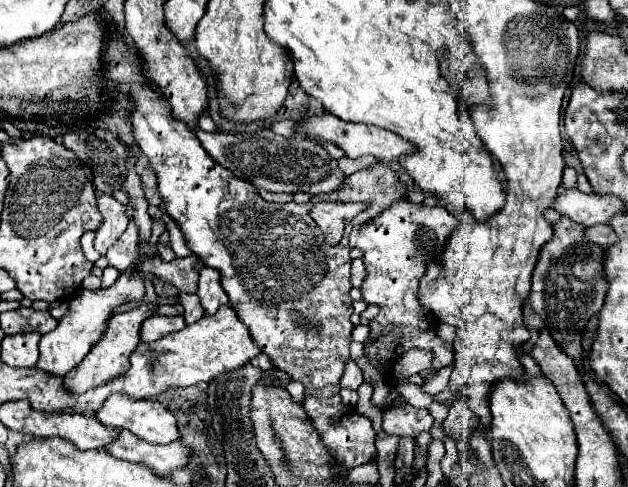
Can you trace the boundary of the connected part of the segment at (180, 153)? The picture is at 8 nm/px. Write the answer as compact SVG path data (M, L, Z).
M109 22L109 40L105 44L105 70L103 76L111 82L129 82L131 84L131 96L137 106L137 110L131 114L133 124L133 136L141 148L141 152L149 158L149 164L153 166L157 180L159 180L159 192L165 200L167 214L175 220L179 230L185 236L187 248L199 256L205 266L219 270L221 274L221 286L227 292L233 310L241 318L241 322L249 328L253 342L269 356L273 366L291 380L299 380L305 386L305 398L303 406L307 416L311 418L315 430L325 440L331 452L337 452L337 460L341 460L347 468L355 468L359 464L367 464L377 458L375 450L375 430L369 418L358 414L356 411L347 409L341 402L341 396L337 396L339 380L343 376L343 366L349 360L349 344L351 344L351 330L353 324L349 316L353 314L351 306L351 282L349 282L349 270L351 270L352 259L350 258L349 234L355 224L369 222L371 218L379 216L387 206L393 202L407 198L407 188L401 184L399 176L387 166L385 162L375 162L373 166L359 170L351 176L345 176L343 186L331 194L325 196L313 196L313 202L317 200L337 200L337 202L369 202L371 206L357 214L355 220L347 223L343 237L337 246L329 248L324 237L313 224L313 218L309 216L307 204L273 204L261 200L257 194L257 188L253 184L233 176L229 170L225 170L221 164L217 164L199 144L195 132L181 124L179 120L173 120L169 112L169 104L157 96L157 90L143 78L141 58L135 56L135 48L129 40L125 40L115 26Z

